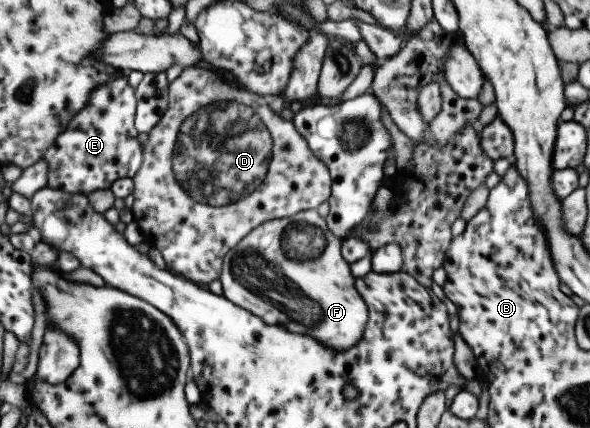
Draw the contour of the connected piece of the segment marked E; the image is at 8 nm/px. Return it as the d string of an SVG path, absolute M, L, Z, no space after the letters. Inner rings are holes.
M126 74L113 77L104 85L99 85L89 97L87 104L64 127L41 157L48 164L46 186L55 190L72 193L86 193L109 189L111 183L123 177L131 178L142 161L142 146L136 140L136 129L133 127L135 116L134 88L126 82Z

